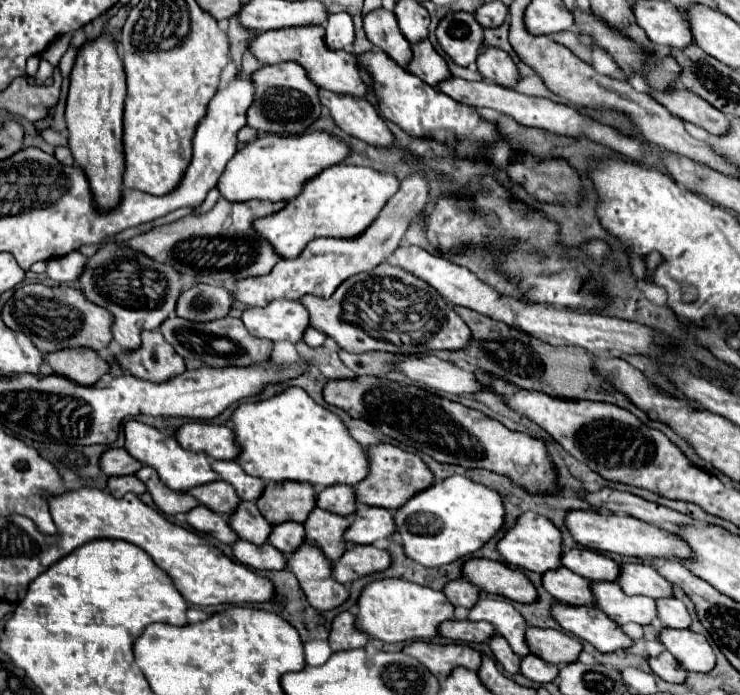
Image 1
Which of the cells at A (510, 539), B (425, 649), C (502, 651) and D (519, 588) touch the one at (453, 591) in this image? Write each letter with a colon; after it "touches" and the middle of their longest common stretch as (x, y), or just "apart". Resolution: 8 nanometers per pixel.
A: apart
B: apart
C: apart
D: touches (472, 585)

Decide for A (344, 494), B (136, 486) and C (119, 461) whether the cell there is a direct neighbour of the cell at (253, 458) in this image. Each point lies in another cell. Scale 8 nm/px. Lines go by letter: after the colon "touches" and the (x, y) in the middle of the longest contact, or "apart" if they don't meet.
A: touches (339, 483)
B: apart
C: apart

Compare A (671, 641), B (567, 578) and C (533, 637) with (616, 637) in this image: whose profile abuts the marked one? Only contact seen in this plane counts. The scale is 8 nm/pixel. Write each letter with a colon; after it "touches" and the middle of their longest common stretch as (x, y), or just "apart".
A: apart
B: touches (573, 604)
C: touches (573, 635)

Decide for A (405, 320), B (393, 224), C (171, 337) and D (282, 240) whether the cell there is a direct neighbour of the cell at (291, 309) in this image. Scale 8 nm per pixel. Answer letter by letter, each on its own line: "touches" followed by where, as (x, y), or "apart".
A: touches (306, 310)
B: touches (270, 302)
C: touches (253, 334)
D: apart

